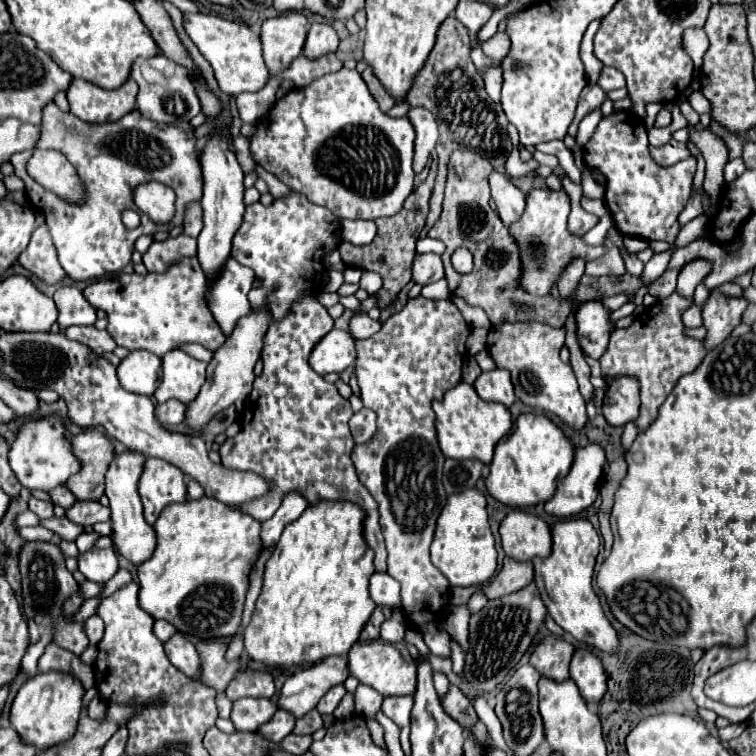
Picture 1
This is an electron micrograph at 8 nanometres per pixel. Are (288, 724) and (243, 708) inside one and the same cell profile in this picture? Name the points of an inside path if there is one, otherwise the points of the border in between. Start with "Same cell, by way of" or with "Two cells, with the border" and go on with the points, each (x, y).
Two cells, with the border (259, 730), (260, 727), (264, 726), (264, 723), (267, 723), (270, 719), (272, 719), (274, 713), (276, 713), (276, 711), (278, 711), (279, 708)

